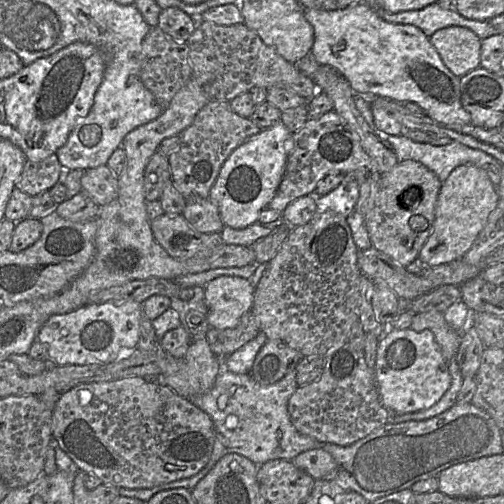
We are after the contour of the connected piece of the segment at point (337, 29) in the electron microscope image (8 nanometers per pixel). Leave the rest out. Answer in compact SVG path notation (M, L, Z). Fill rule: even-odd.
M364 2L341 10L304 8L304 16L314 28L314 43L310 53L319 64L330 66L344 77L354 93L375 95L397 102L414 102L429 117L443 125L471 124L471 115L461 103L460 77L452 74L444 65L429 37L418 27L386 22Z

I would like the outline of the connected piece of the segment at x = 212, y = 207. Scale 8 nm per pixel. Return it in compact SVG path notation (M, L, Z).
M200 196L186 197L182 215L199 232L220 233L225 226L217 204L210 198Z

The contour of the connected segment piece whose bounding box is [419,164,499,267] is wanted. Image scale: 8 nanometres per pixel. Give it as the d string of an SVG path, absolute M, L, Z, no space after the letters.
M474 164L457 166L441 185L432 231L419 253L424 265L434 267L461 258L471 248L498 199L496 186L484 169Z

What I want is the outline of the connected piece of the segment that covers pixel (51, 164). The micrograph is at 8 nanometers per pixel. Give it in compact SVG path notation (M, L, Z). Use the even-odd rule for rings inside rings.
M57 153L41 161L26 161L15 188L35 198L62 182L64 174Z

